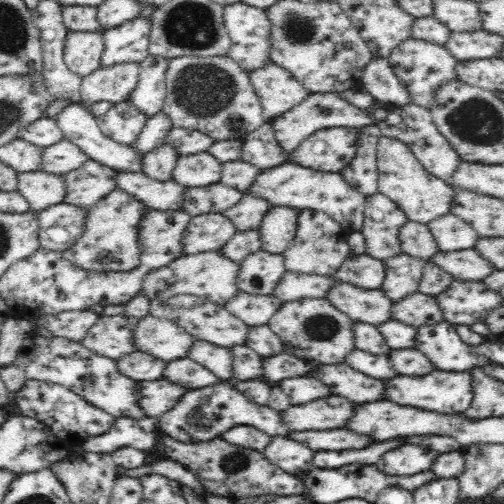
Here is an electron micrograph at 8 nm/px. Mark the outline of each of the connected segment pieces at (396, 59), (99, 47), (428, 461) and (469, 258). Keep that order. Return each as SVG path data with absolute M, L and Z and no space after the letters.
M410 37L408 40L401 42L393 50L392 54L389 54L388 59L394 69L393 73L402 82L405 82L413 103L428 109L430 108L430 104L432 104L434 90L438 90L438 86L442 82L457 79L456 71L454 71L457 60L446 50L446 47L433 42L426 42Z
M69 31L63 59L68 69L82 78L100 68L104 48L103 36L99 32Z
M404 444L396 450L390 450L382 456L382 460L376 464L378 470L390 476L412 476L420 474L432 468L434 460L440 456L440 452L422 448L416 444Z
M476 249L440 251L427 258L427 262L434 263L455 279L461 281L482 281L495 268L484 259Z

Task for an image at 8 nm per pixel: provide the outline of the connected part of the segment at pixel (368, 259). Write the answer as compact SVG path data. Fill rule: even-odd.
M366 253L355 254L342 262L335 276L342 282L366 290L380 290L385 278L385 270L383 261Z

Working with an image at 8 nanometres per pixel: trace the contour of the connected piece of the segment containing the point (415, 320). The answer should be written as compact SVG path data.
M418 291L400 301L394 301L390 318L413 327L444 321L435 298Z

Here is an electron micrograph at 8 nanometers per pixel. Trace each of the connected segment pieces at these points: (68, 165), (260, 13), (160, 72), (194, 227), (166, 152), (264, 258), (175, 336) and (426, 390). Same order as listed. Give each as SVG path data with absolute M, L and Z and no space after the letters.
M62 139L52 146L42 147L41 171L64 176L81 168L88 160L88 155L80 147Z
M241 1L226 5L223 10L223 19L232 44L228 55L247 71L262 68L268 58L270 48L270 21L266 17L266 10L260 7L248 6Z
M150 54L139 63L138 82L127 100L132 107L146 115L146 118L162 110L168 64L168 59Z
M222 213L199 214L188 222L182 237L182 254L193 255L218 251L232 237L237 229Z
M164 144L144 155L141 172L156 181L170 181L179 158L170 145Z
M262 250L249 254L239 264L236 287L252 295L271 295L286 272L283 255Z
M148 314L136 322L132 341L136 351L167 363L186 357L195 340L190 333L178 328L175 322Z
M430 372L426 376L396 376L384 382L386 394L384 400L392 400L400 406L414 406L420 410L432 410L442 414L464 412L472 404L472 378L468 372Z

